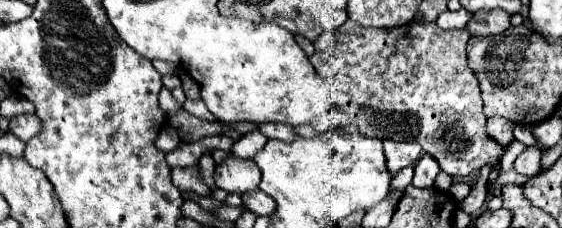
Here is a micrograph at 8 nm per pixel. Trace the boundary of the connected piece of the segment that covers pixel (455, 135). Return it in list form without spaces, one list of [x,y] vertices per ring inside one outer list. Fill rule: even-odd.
[[[350,21],[348,23],[344,23],[342,27],[340,27],[340,31],[336,29],[334,31],[334,45],[328,49],[328,51],[318,51],[318,53],[314,53],[312,57],[308,57],[308,61],[310,61],[310,65],[320,73],[320,77],[324,79],[324,83],[328,85],[328,101],[330,101],[330,105],[320,113],[320,115],[316,115],[314,117],[314,121],[310,121],[310,123],[306,123],[311,125],[318,133],[324,133],[328,131],[328,129],[334,129],[336,125],[348,125],[348,123],[354,123],[356,127],[360,127],[360,133],[364,133],[364,135],[376,135],[376,137],[380,137],[380,139],[410,139],[410,141],[418,141],[422,147],[424,147],[424,151],[428,153],[428,155],[432,155],[436,161],[438,161],[438,165],[440,165],[440,169],[442,171],[446,171],[446,173],[450,173],[450,175],[456,175],[456,177],[464,177],[464,175],[470,175],[470,173],[474,173],[474,171],[478,171],[480,167],[484,167],[486,163],[492,163],[492,165],[498,165],[498,159],[500,159],[500,155],[502,155],[502,147],[498,147],[490,137],[488,137],[488,133],[486,133],[486,115],[484,115],[484,111],[482,111],[482,99],[480,99],[480,87],[478,87],[478,79],[476,79],[476,75],[472,73],[472,69],[468,67],[468,63],[466,63],[466,41],[470,39],[470,33],[466,31],[466,29],[456,29],[456,31],[444,31],[444,29],[440,29],[434,21],[430,23],[426,23],[426,21],[410,21],[408,25],[402,25],[402,27],[396,27],[396,29],[364,29],[364,27],[360,27],[360,25],[350,25]]]

